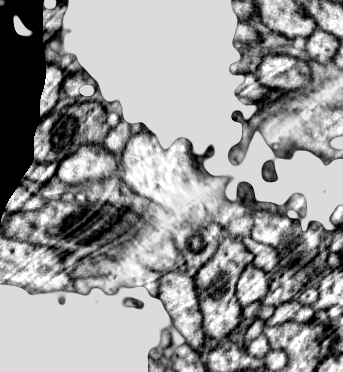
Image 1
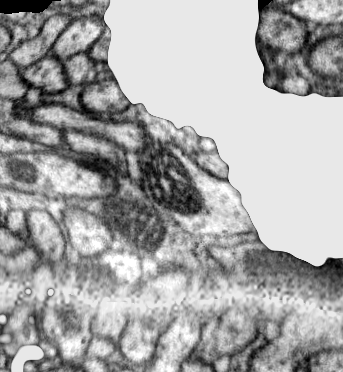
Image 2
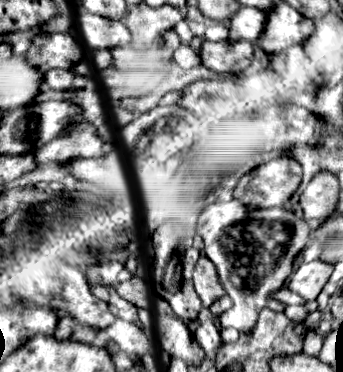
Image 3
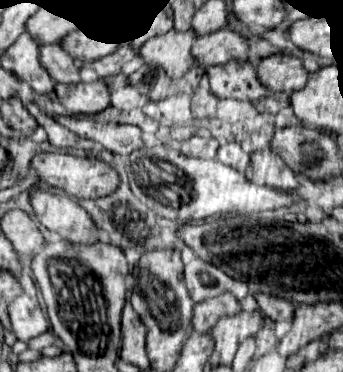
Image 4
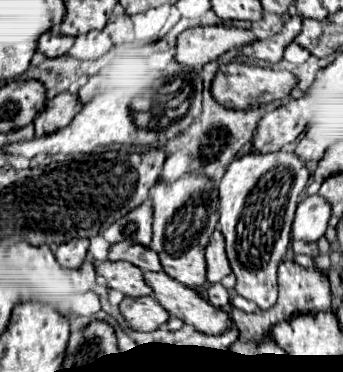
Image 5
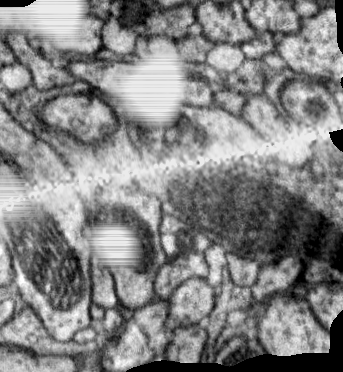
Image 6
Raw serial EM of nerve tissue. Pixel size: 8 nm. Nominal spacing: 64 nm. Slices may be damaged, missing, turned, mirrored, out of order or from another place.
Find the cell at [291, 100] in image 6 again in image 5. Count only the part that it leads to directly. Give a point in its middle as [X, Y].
[18, 105]

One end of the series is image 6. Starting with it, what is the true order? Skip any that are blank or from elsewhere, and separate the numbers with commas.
6, 5, 4, 3, 2, 1

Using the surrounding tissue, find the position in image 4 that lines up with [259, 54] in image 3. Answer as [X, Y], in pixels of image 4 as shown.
[50, 94]

